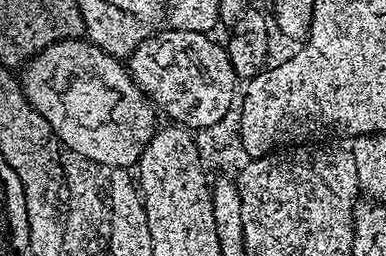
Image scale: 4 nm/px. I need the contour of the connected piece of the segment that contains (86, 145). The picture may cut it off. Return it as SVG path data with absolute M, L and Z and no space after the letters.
M87 39L55 41L23 66L24 98L50 123L56 140L65 150L73 149L77 158L84 158L93 166L108 165L109 170L135 166L158 128L157 110L129 75L125 62L102 51Z

